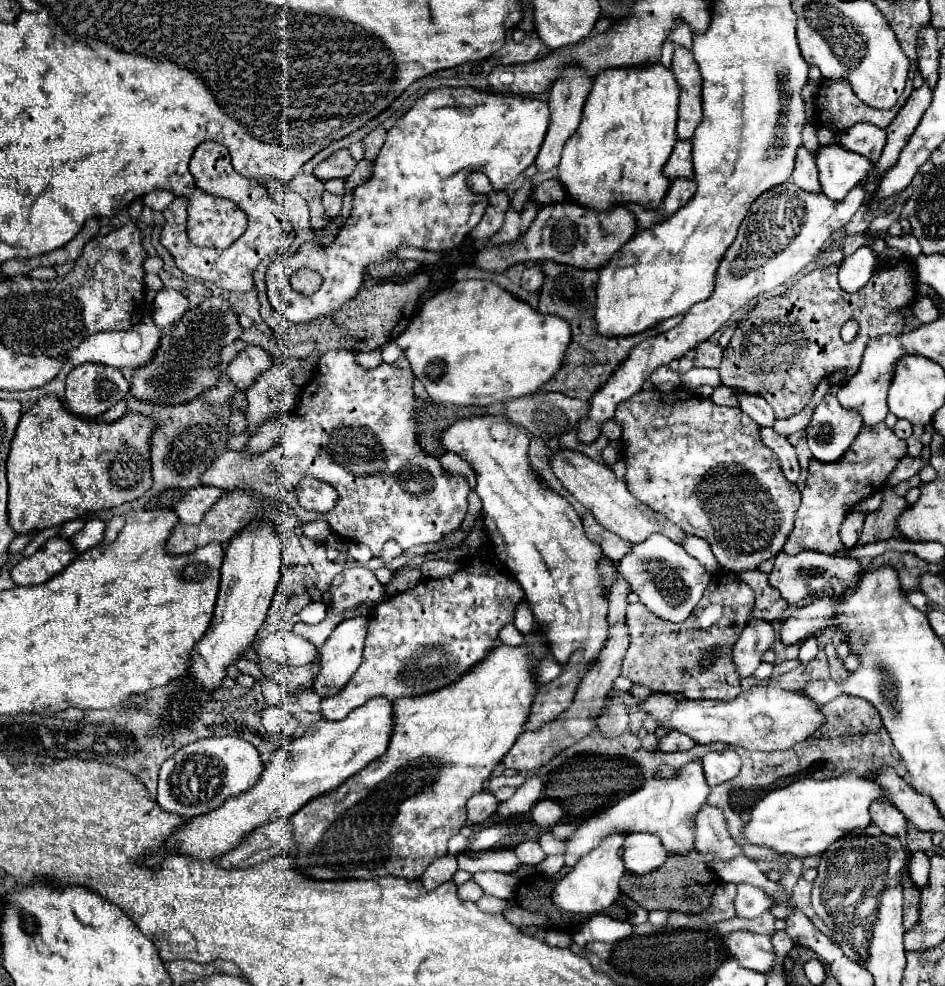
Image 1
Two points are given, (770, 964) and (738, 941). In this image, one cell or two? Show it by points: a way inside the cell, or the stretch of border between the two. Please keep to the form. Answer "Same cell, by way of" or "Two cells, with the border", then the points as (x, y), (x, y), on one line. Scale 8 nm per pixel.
Same cell, by way of (754, 953)

